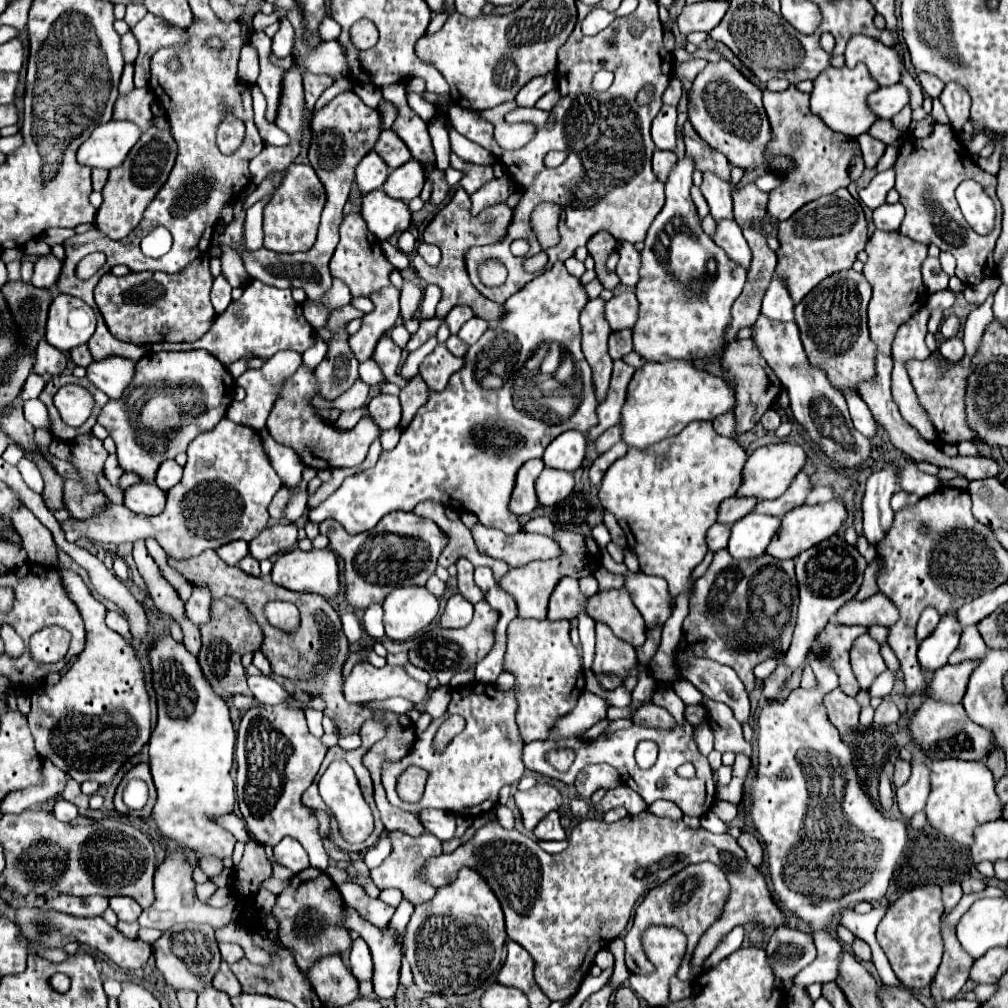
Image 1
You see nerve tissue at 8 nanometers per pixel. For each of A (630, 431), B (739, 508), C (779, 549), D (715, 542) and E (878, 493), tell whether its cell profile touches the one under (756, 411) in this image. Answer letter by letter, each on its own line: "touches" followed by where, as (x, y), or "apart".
A: touches (734, 399)
B: apart
C: apart
D: apart
E: apart

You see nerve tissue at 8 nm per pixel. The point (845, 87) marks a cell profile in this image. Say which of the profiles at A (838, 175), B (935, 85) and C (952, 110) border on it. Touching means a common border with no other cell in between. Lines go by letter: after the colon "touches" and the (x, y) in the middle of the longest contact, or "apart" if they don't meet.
A: touches (825, 123)
B: apart
C: apart

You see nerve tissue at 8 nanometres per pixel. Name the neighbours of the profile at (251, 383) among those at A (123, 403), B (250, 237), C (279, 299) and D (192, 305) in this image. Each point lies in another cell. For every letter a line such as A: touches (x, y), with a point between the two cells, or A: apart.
A: touches (229, 406)
B: apart
C: touches (283, 350)
D: apart

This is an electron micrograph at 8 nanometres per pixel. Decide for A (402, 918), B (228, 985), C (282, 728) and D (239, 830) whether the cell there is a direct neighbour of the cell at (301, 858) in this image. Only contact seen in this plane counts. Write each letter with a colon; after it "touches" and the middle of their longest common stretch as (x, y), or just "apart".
A: apart
B: apart
C: touches (299, 843)
D: apart

